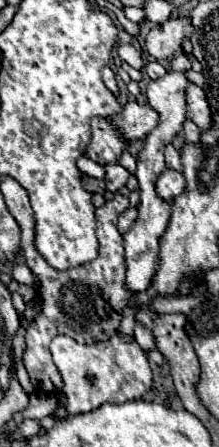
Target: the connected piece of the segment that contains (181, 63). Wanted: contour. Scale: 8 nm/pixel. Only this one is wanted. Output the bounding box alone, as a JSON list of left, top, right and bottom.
[171,51,193,71]

